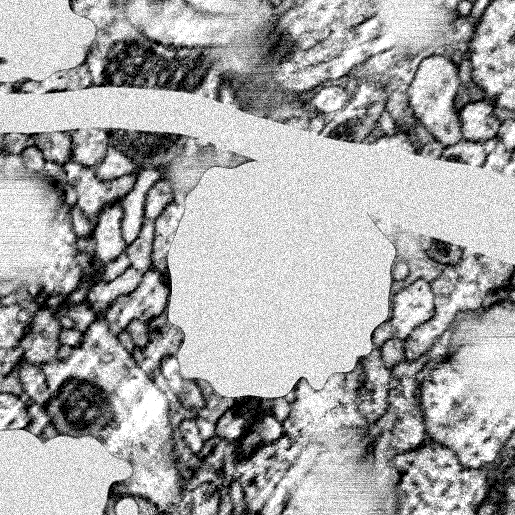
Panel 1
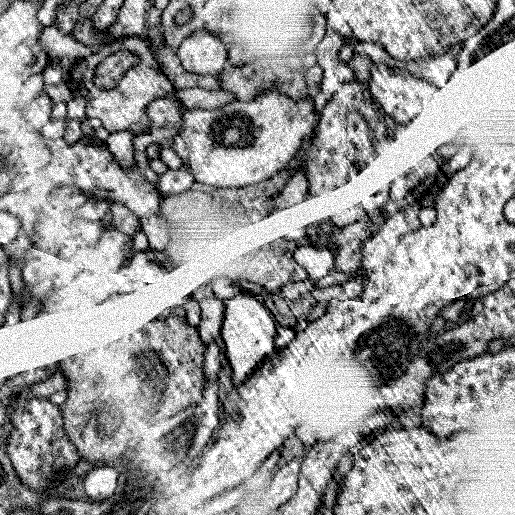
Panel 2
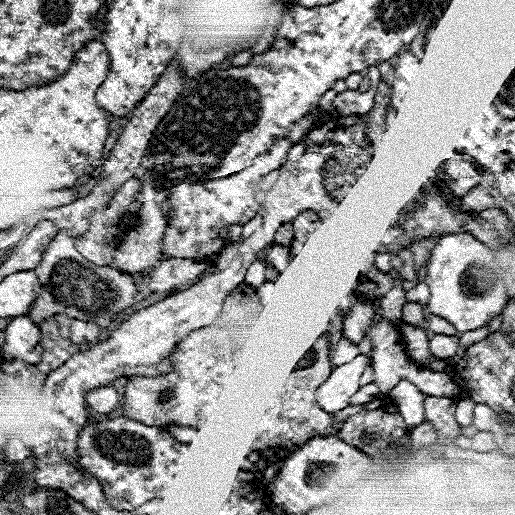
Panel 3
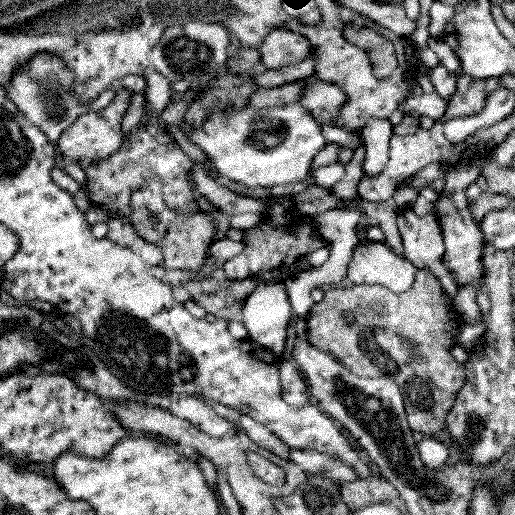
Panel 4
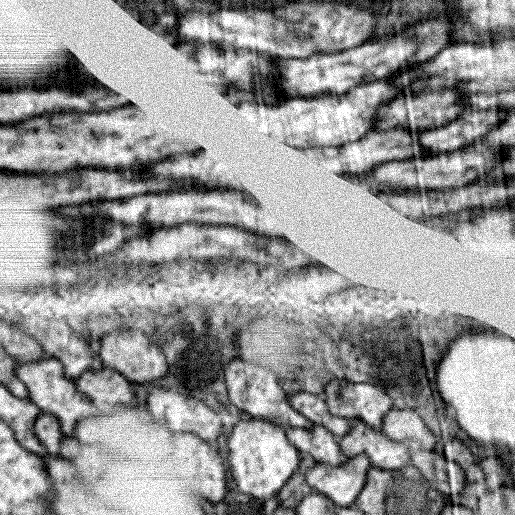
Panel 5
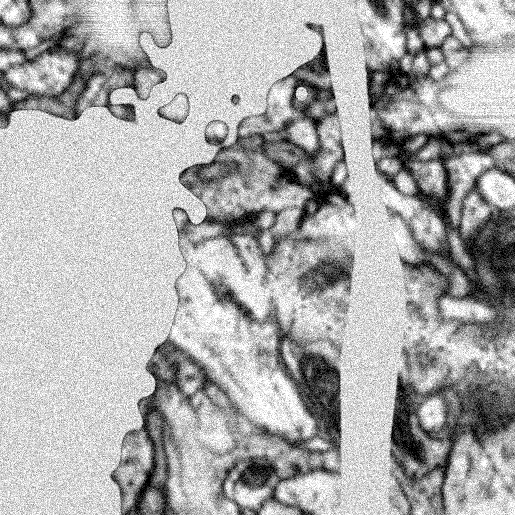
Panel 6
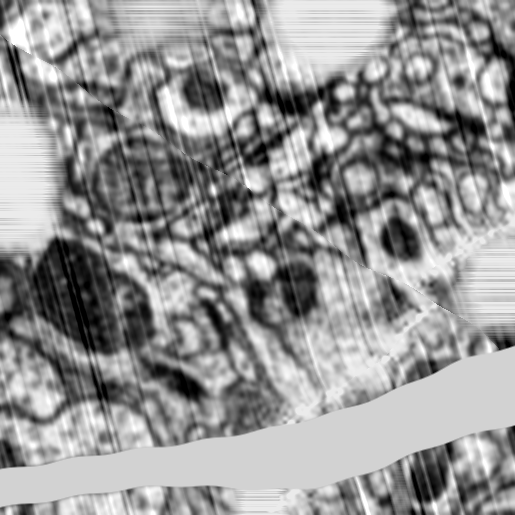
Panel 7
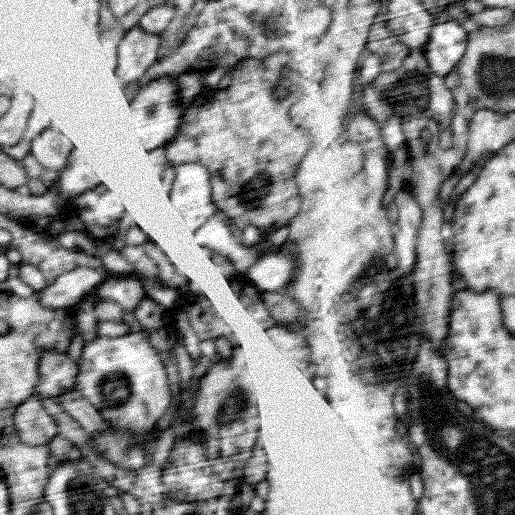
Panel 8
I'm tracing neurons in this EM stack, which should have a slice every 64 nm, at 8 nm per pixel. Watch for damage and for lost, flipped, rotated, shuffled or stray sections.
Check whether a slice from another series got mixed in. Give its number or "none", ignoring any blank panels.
5

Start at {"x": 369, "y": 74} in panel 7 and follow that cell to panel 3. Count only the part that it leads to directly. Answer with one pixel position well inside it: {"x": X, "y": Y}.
{"x": 482, "y": 442}

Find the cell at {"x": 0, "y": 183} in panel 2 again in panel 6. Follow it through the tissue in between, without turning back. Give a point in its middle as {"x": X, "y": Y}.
{"x": 510, "y": 156}

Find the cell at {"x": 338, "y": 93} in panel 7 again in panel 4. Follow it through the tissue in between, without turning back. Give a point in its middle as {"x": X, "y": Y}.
{"x": 409, "y": 127}

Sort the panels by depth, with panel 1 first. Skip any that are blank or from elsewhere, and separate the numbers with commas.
1, 6, 2, 4, 8, 3, 7

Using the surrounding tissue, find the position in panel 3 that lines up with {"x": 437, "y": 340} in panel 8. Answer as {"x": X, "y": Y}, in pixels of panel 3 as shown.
{"x": 162, "y": 88}

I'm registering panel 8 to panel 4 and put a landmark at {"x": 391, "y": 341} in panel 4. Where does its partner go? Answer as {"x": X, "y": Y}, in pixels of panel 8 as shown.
{"x": 252, "y": 140}

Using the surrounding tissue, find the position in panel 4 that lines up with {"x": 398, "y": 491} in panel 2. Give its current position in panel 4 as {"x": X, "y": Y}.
{"x": 149, "y": 498}

